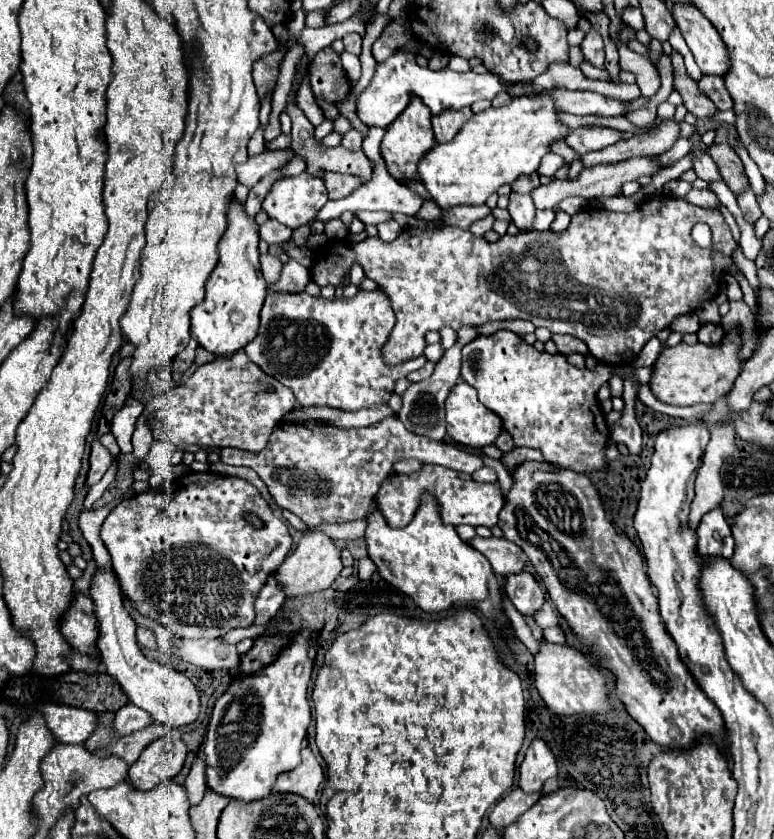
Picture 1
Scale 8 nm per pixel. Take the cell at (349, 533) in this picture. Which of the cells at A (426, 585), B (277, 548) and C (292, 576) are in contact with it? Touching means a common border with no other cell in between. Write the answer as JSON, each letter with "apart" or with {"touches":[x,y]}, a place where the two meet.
{"A":{"touches":[366,527]},"B":"apart","C":{"touches":[326,533]}}

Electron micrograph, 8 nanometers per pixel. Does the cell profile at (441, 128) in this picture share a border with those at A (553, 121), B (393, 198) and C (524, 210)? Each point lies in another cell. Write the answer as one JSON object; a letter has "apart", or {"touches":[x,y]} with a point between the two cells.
{"A":{"touches":[456,134]},"B":"apart","C":"apart"}

